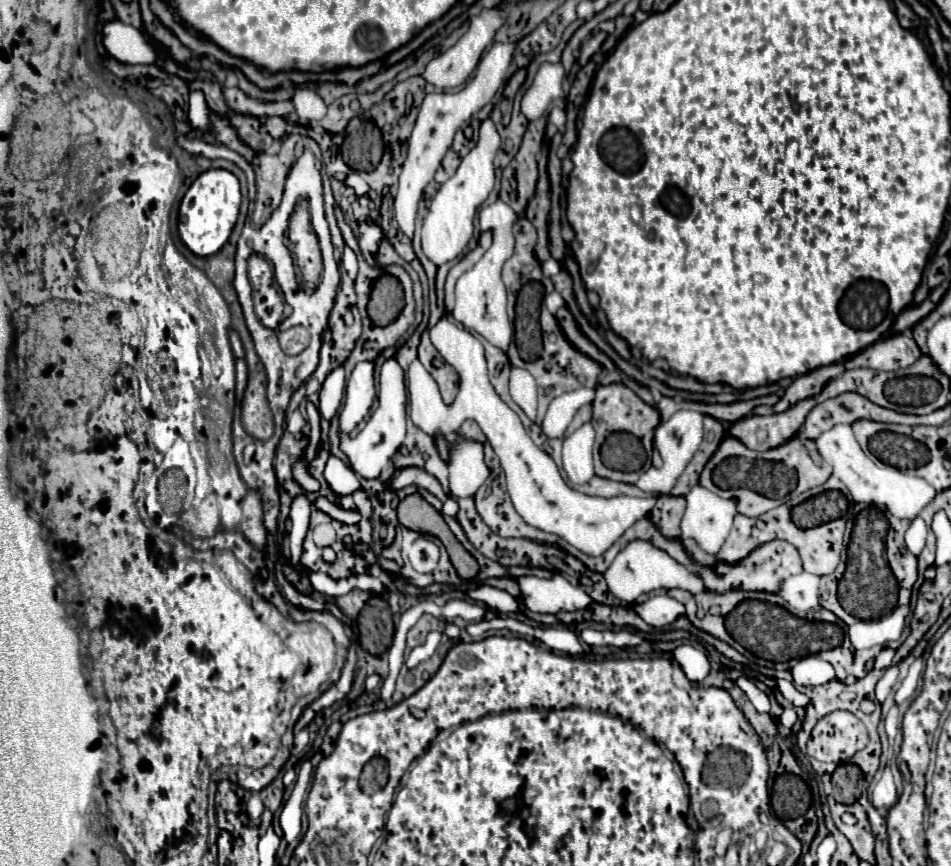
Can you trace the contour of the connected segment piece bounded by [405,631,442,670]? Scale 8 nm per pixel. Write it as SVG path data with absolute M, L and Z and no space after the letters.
M432 631L428 634L427 643L414 648L408 657L405 660L405 665L408 669L415 668L422 661L432 657L432 655L436 652L439 643L441 641L442 635L437 632Z

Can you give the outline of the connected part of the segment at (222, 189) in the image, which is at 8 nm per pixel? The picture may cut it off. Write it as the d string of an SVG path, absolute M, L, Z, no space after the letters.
M206 170L202 172L180 202L180 218L178 232L184 244L196 256L212 256L216 254L232 234L240 210L240 182L228 170Z

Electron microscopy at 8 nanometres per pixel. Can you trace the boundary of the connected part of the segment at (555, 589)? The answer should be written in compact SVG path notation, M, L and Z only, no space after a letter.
M520 576L518 584L522 600L532 612L546 612L546 614L558 614L560 610L572 612L588 608L588 604L592 602L582 588L572 586L568 580Z

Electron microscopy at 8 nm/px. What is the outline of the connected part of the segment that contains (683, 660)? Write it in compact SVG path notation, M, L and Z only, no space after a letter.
M682 646L676 652L678 654L674 658L678 660L680 668L684 670L684 674L688 676L690 682L700 682L710 672L708 656L704 652L700 652L700 650L696 650L694 646Z

